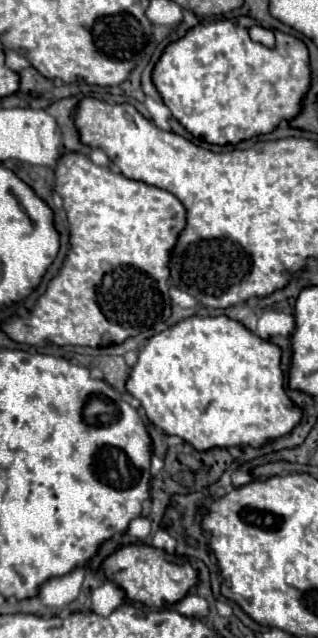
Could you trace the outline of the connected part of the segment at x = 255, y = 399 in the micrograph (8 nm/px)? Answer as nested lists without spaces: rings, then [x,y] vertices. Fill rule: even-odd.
[[[190,316],[190,318],[184,318],[180,320],[178,324],[174,324],[172,328],[166,328],[154,336],[148,338],[146,346],[138,352],[138,360],[136,364],[132,366],[130,374],[128,374],[128,380],[126,380],[126,390],[140,402],[140,406],[144,408],[148,420],[162,428],[166,434],[172,434],[172,436],[180,436],[184,442],[190,442],[194,448],[198,448],[200,452],[204,450],[210,450],[214,446],[262,446],[266,440],[274,440],[274,438],[280,438],[280,436],[286,436],[292,432],[292,428],[300,422],[302,418],[302,412],[300,408],[296,408],[292,404],[292,400],[286,396],[284,392],[284,384],[282,384],[282,370],[280,370],[280,348],[272,342],[266,342],[262,338],[258,338],[256,334],[252,334],[248,328],[244,328],[240,322],[236,320],[230,320],[228,316]]]

